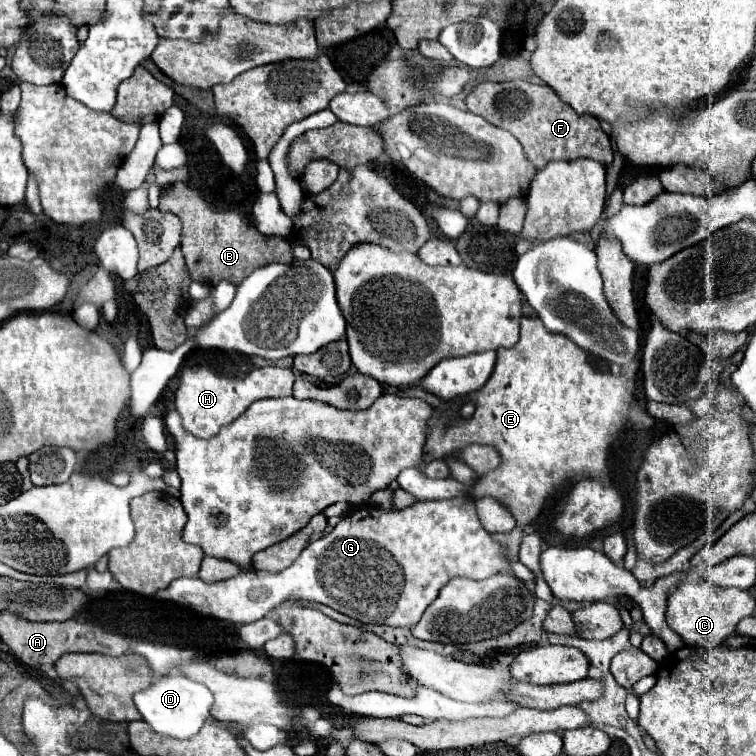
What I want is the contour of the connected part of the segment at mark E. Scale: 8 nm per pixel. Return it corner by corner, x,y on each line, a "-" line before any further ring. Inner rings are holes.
522,318
520,340
516,342
516,346
512,346
510,350
498,350
496,368
488,384
468,396
478,404
472,418
460,418
458,410
434,412
434,416
430,418
428,438
424,446
424,452
430,456
448,456
468,444
486,444
494,446
500,452
500,468
478,478
472,496
494,496
510,510
514,510
517,522
514,530
504,537
501,537
501,534
493,534
494,539
507,546
510,560
519,561
522,528
540,514
544,504
554,496
558,488
568,488
578,480
590,476
608,476
608,448
614,444
612,432
618,426
639,424
650,428
654,425
655,419
638,408
633,395
627,389
627,382
635,378
638,366
638,361
633,360
623,367
619,376
594,370
588,362
588,352
576,346
568,336
550,334
540,318

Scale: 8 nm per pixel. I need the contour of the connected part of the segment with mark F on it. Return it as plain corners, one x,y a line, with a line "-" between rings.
524,80
514,82
480,82
466,96
468,110
480,114
490,124
512,132
524,148
526,158
542,170
552,160
590,158
602,164
612,162
610,136
602,130
600,122
588,114
576,114
562,102
550,86
532,84

